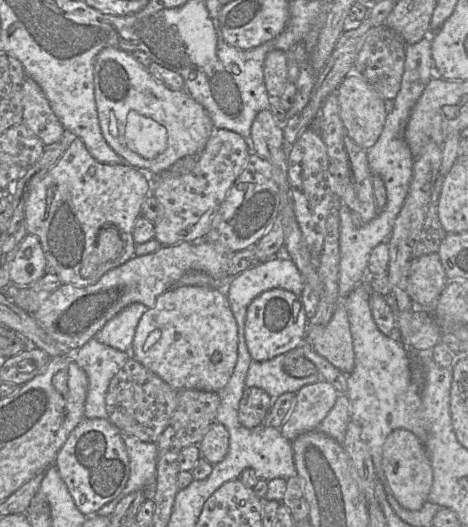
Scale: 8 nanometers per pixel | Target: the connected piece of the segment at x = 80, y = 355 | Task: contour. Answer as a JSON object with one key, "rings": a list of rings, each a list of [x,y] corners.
{"rings":[[[94,337],[73,354],[88,378],[84,417],[108,419],[105,398],[109,383],[131,358],[131,353],[114,349]]]}

